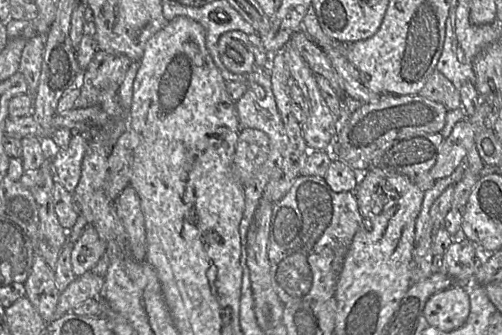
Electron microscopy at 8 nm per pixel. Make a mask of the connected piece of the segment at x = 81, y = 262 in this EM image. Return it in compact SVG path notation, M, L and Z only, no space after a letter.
M87 225L71 250L71 264L76 278L91 272L106 249L107 243L95 227Z

